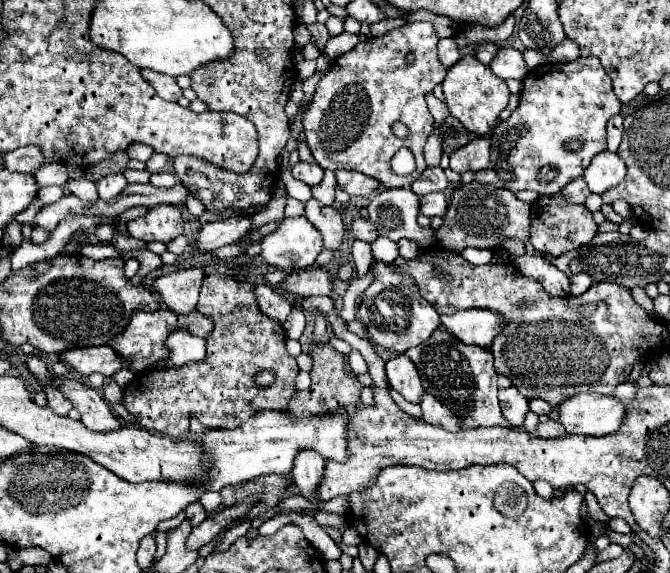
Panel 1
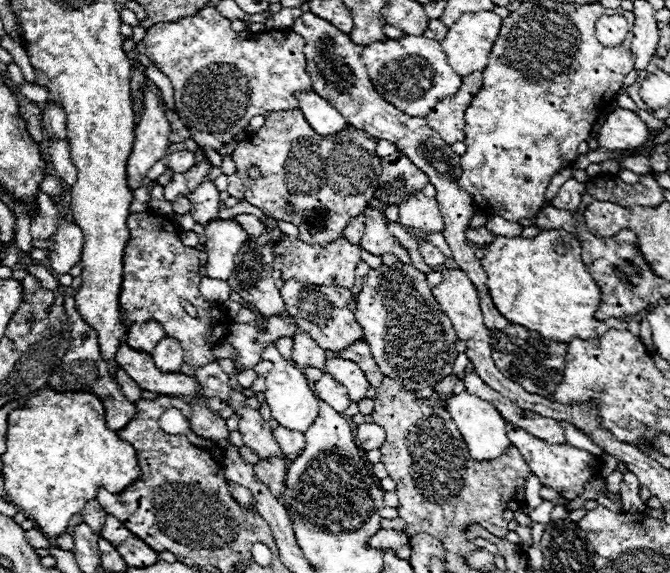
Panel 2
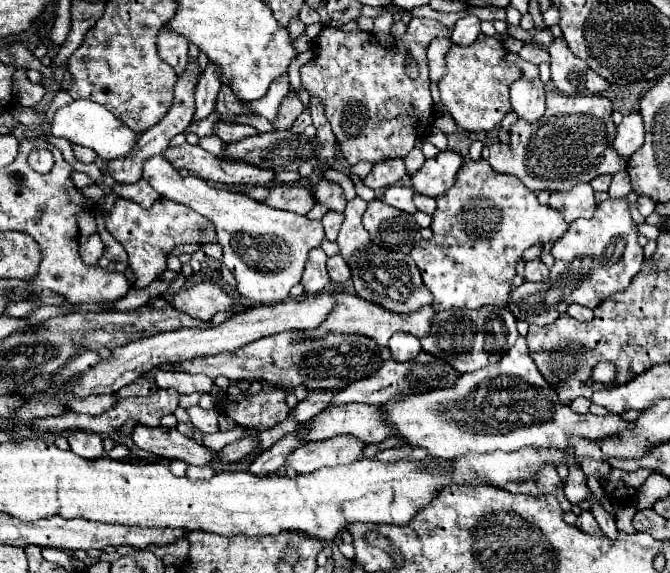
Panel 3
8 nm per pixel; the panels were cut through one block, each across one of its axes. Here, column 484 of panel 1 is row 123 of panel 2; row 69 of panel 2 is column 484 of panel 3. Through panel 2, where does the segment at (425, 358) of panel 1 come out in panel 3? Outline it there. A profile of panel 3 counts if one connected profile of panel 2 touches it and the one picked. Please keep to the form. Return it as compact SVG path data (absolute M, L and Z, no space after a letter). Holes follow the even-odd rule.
M484 306L478 310L450 308L446 312L436 314L430 334L420 342L424 352L430 352L438 358L444 356L444 360L448 360L460 374L466 374L498 362L510 350L510 346L516 342L518 336L520 334L516 330L516 318L508 308L496 306Z

